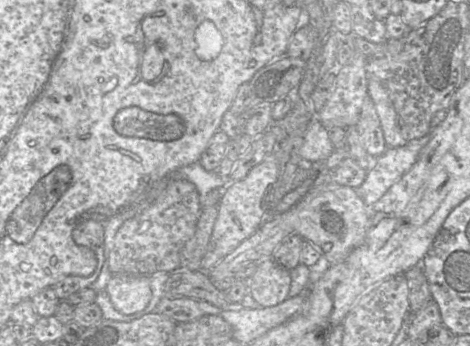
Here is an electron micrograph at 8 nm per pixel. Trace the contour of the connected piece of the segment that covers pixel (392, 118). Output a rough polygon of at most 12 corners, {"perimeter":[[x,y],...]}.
{"perimeter":[[369,77],[375,105],[387,148],[405,145],[389,92]]}

